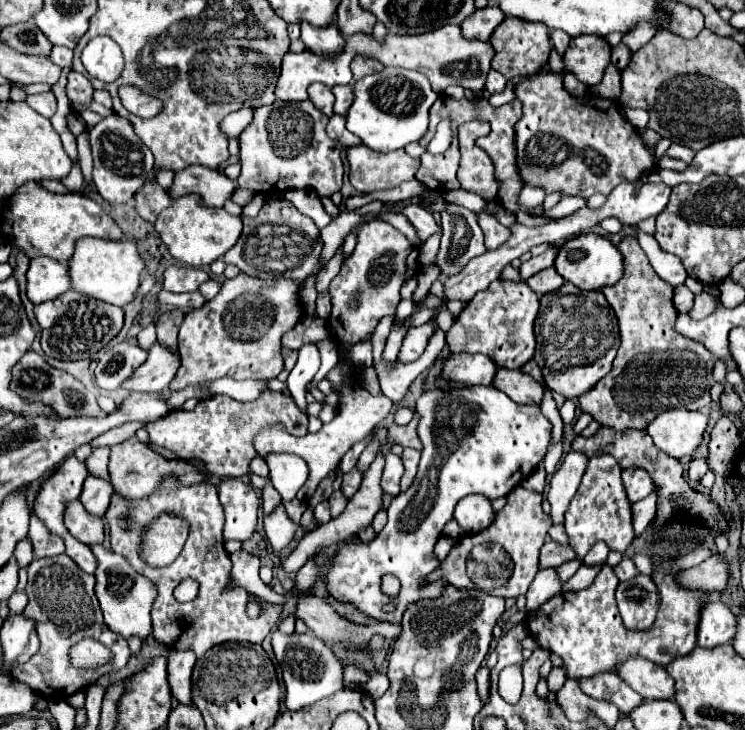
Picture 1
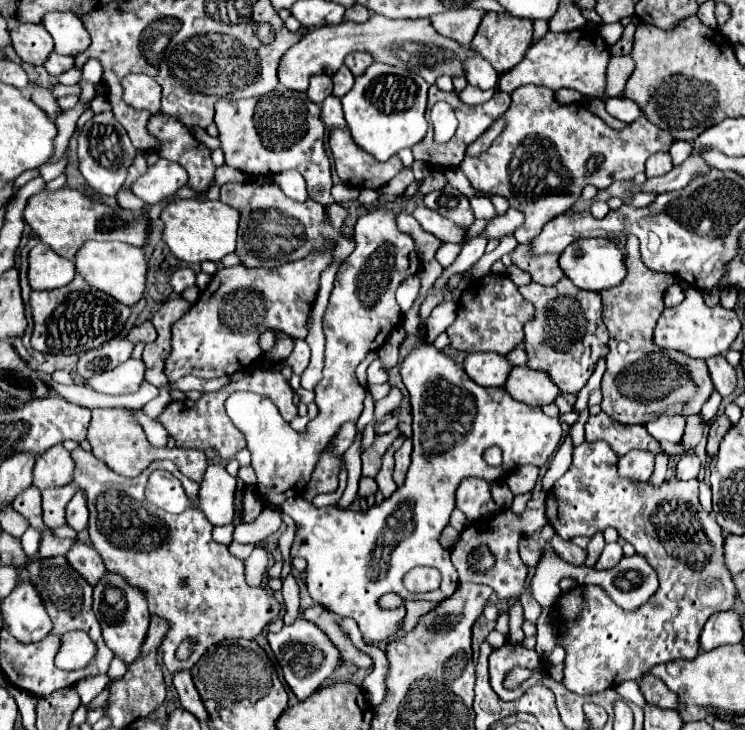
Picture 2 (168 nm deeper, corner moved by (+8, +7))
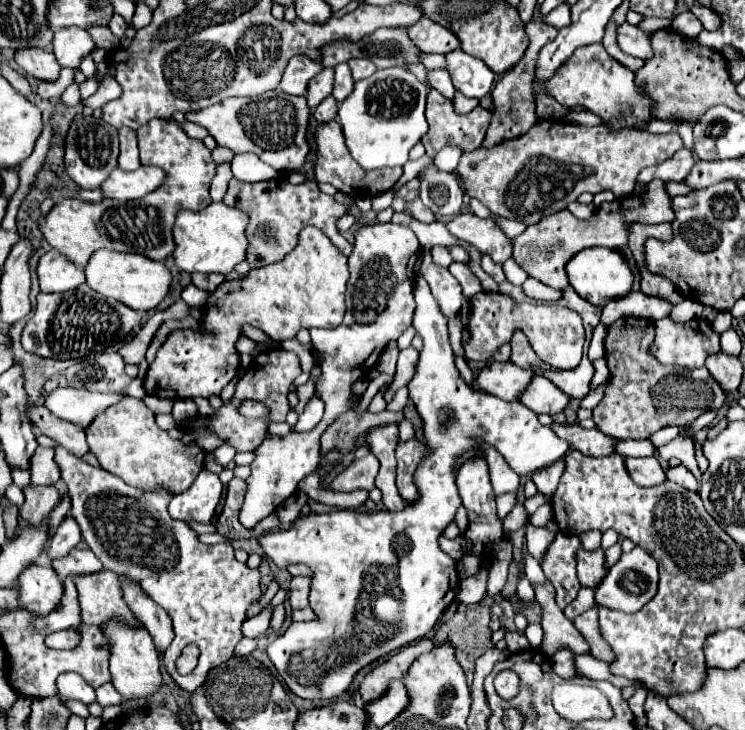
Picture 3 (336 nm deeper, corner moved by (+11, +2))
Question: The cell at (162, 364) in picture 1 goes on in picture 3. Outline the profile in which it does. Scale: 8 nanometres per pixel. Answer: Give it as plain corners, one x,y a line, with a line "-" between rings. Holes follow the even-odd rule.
59,387
47,395
45,407
63,421
87,427
97,415
121,401
121,393
93,393
87,389

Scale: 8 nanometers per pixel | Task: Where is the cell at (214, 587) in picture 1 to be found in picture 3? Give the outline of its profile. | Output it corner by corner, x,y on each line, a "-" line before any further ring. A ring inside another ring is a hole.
61,445
55,447
55,461
61,469
61,479
69,489
69,497
73,503
71,515
79,523
85,543
101,559
105,569
117,573
119,577
129,577
131,581
137,581
153,601
163,605
163,609
169,613
173,621
173,631
175,631
173,643
163,653
163,663
181,689
189,693
197,691
205,683
209,671
229,661
233,647
243,639
241,625
245,621
245,611
253,601
261,597
259,571
249,569
245,563
239,563
233,557
233,547
229,543
203,545
199,543
197,533
189,529
187,523
171,519
167,513
167,505
173,497
171,493
145,493
141,489
133,489
125,485
125,481
121,481
119,477
111,475
101,467
93,467
85,463
83,459
75,457
-
189,643
195,643
199,647
201,653
199,665
189,675
179,675
175,669
175,661

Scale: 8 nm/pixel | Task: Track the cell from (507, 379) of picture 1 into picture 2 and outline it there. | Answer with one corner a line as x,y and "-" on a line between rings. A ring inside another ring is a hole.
528,366
512,368
504,388
510,392
514,400
520,400
530,406
550,404
560,392
558,386
544,372
532,370

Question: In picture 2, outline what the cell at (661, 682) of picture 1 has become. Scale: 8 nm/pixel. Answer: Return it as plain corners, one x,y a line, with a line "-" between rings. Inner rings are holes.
642,674
638,686
640,686
640,692
644,694
646,702
656,704
660,708
676,710
676,694
672,690
668,690
668,686
664,686
660,678
656,678
652,674

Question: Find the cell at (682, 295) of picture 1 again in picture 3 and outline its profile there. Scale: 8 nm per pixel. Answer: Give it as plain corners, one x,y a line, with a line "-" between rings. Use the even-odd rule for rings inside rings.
633,291
633,293
629,293
629,297
625,297
625,301
611,301
611,305
603,309
601,323
605,323
609,327
619,317
627,317
627,315
657,321
661,317
667,317
669,311
671,311
669,301
659,299
659,297
647,297
639,291

